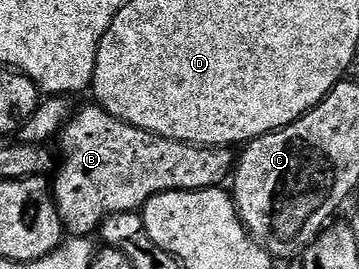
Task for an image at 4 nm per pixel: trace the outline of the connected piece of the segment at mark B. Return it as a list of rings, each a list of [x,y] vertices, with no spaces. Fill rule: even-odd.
[[[88,103],[88,108],[83,108],[74,113],[71,119],[67,121],[61,135],[58,137],[57,144],[63,147],[63,160],[58,165],[57,171],[54,173],[53,179],[53,195],[55,198],[55,209],[59,211],[59,216],[63,220],[64,229],[72,237],[86,236],[90,237],[92,233],[98,229],[105,218],[109,218],[113,214],[121,214],[122,212],[139,212],[149,202],[151,196],[156,196],[162,192],[196,192],[202,188],[217,188],[228,183],[229,177],[232,175],[237,159],[236,153],[230,147],[226,148],[200,148],[197,144],[186,144],[180,140],[170,140],[164,136],[158,136],[152,132],[141,130],[137,126],[125,123],[124,120],[116,120],[113,114],[109,114],[105,109],[100,108],[98,104]]]

